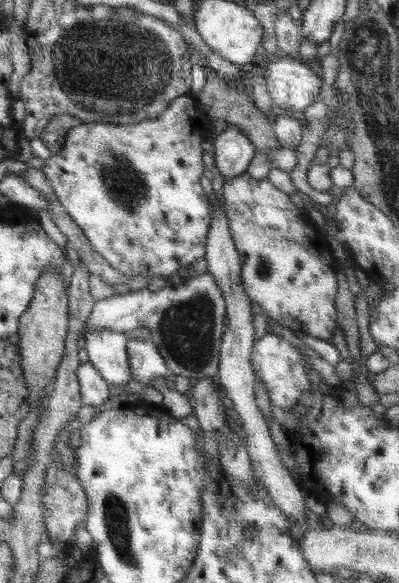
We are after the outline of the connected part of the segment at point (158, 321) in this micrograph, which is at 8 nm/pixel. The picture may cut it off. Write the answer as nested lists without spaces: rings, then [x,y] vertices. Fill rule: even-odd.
[[[208,273],[192,277],[184,275],[179,284],[167,280],[167,284],[155,292],[146,287],[96,301],[81,328],[80,338],[85,343],[86,335],[91,332],[109,330],[127,334],[145,328],[151,334],[150,342],[157,346],[157,351],[165,359],[169,372],[199,379],[218,372],[225,316],[225,298],[215,278]]]

